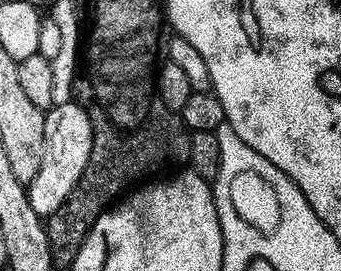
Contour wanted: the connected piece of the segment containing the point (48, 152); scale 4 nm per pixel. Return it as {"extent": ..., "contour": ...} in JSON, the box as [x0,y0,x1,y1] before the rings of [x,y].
{"extent":[26,102,93,217],"contour":[[[56,102],[44,114],[45,121],[45,149],[41,157],[41,169],[37,169],[37,177],[26,184],[29,205],[38,215],[44,217],[54,213],[61,203],[73,193],[77,181],[81,181],[81,173],[85,173],[85,165],[89,161],[89,153],[93,145],[93,129],[91,118],[87,116],[87,108],[82,102]]]}

